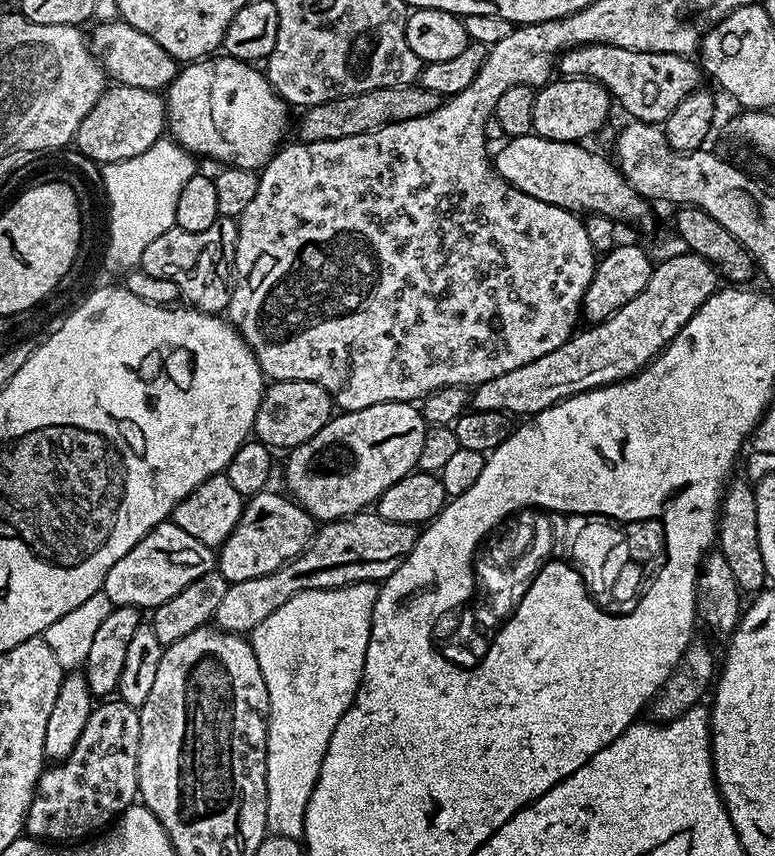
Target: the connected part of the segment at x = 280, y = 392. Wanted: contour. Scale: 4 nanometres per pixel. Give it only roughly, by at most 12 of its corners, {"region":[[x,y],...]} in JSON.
{"region":[[318,382],[269,383],[252,432],[271,450],[310,442],[334,415]]}

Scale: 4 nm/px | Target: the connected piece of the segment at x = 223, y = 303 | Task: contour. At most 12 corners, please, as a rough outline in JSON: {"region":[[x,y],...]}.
{"region":[[173,226],[139,271],[174,282],[199,312],[232,297],[236,226]]}

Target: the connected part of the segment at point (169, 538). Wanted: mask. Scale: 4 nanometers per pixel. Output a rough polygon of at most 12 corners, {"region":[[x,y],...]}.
{"region":[[177,524],[154,526],[110,566],[117,608],[155,610],[217,567]]}

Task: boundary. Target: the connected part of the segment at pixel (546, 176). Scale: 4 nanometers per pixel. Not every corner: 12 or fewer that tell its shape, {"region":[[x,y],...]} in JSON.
{"region":[[513,136],[507,184],[577,214],[646,219],[649,201],[580,142]]}

